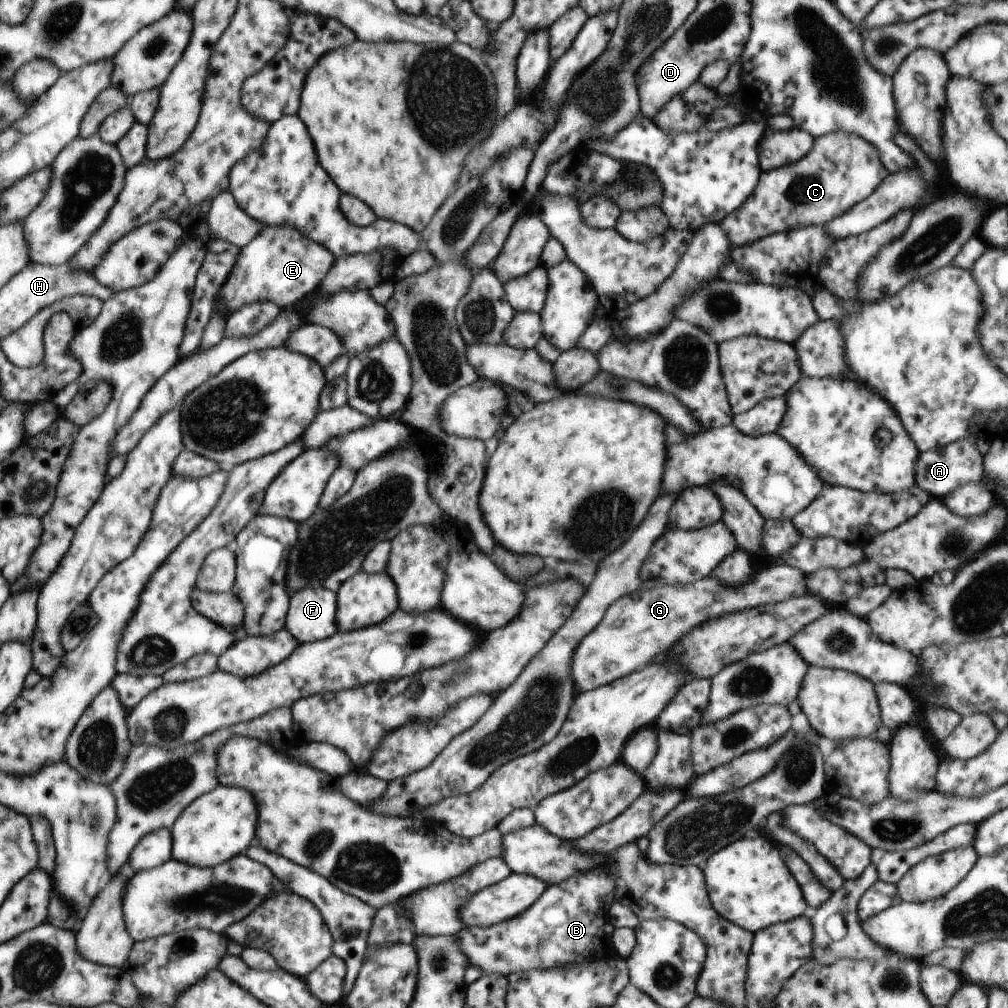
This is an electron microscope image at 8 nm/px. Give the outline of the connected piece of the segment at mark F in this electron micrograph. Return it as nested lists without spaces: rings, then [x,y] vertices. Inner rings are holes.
[[[304,588],[289,598],[286,629],[299,644],[325,640],[338,630],[336,604],[338,592],[326,588]]]

